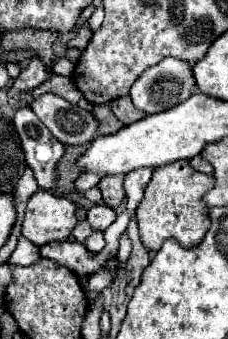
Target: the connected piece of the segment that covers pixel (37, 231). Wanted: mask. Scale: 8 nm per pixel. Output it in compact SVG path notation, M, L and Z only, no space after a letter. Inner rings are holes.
M40 189L28 201L22 235L42 247L50 241L68 239L76 223L76 205L70 199Z

